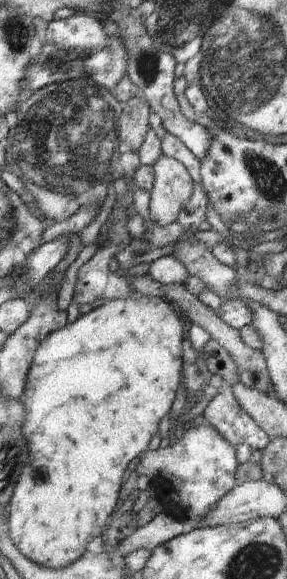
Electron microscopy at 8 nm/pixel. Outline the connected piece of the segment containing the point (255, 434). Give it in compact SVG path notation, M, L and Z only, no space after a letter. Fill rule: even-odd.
M229 383L210 399L203 416L207 424L235 448L247 444L253 451L262 451L271 442L270 436L237 402Z

